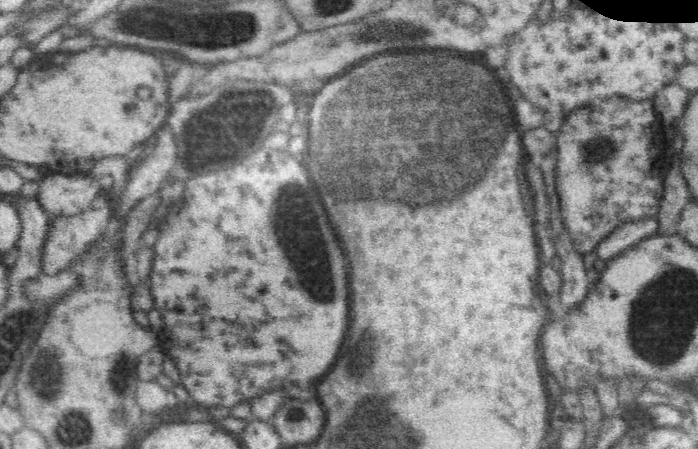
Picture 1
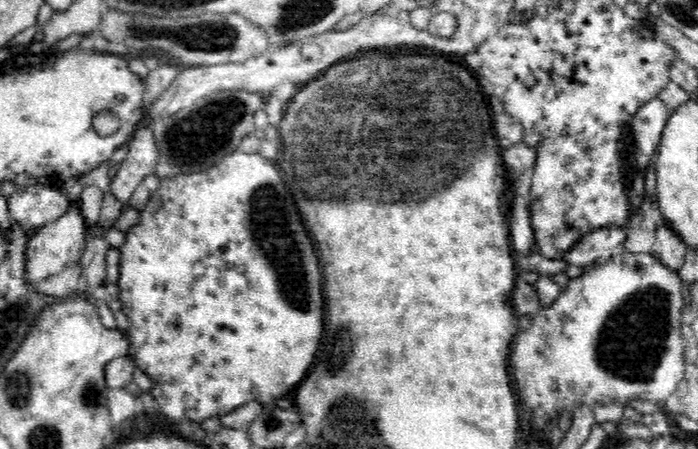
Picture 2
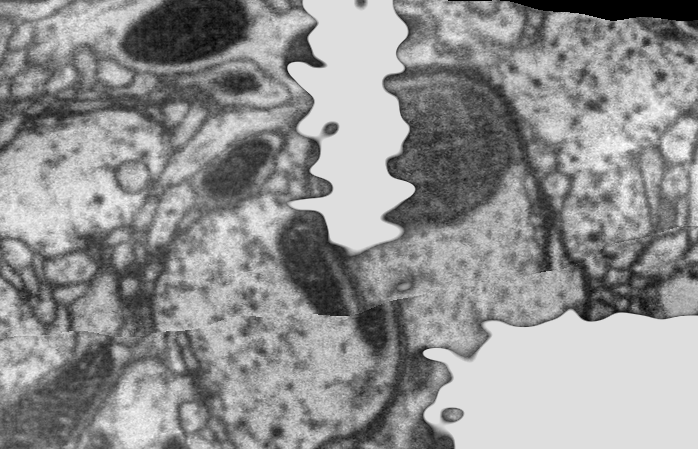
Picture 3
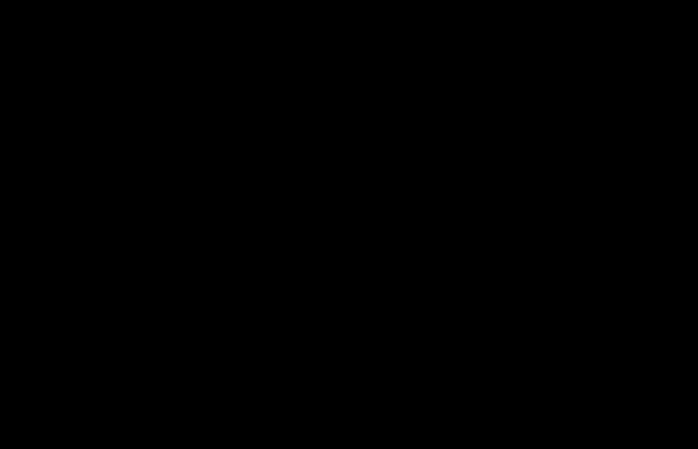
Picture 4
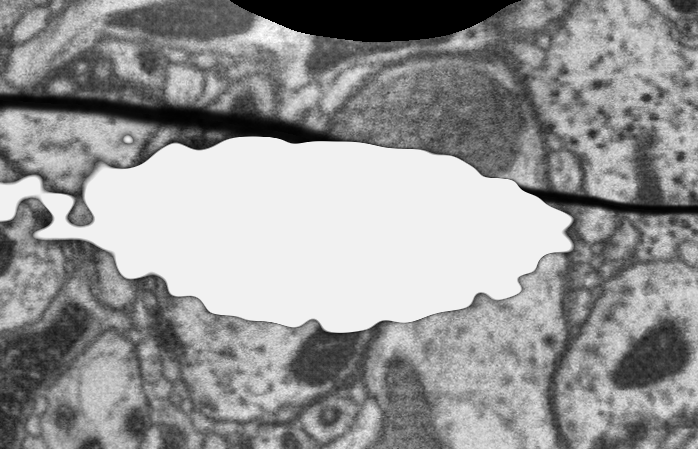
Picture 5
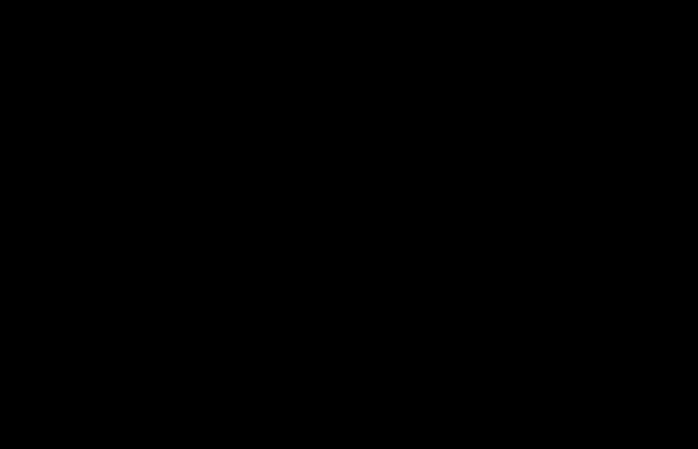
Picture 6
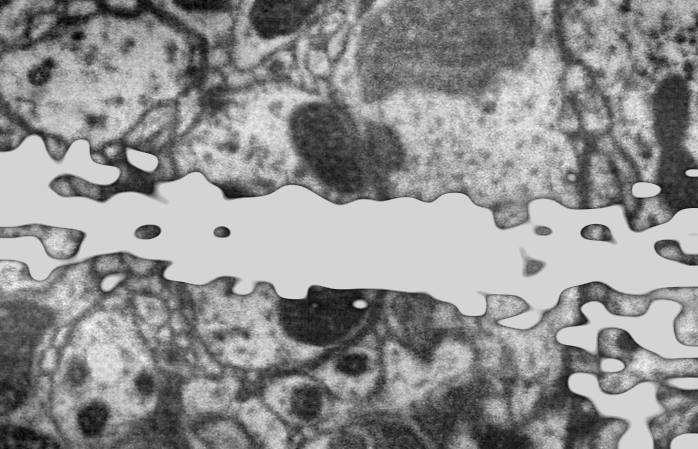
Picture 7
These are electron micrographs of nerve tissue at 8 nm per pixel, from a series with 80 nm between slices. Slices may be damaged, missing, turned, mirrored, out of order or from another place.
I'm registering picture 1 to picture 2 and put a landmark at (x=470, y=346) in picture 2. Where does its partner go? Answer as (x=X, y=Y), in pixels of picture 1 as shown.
(x=499, y=336)

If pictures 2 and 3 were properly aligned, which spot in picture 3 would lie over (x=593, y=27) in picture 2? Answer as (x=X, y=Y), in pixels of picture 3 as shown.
(x=611, y=44)

